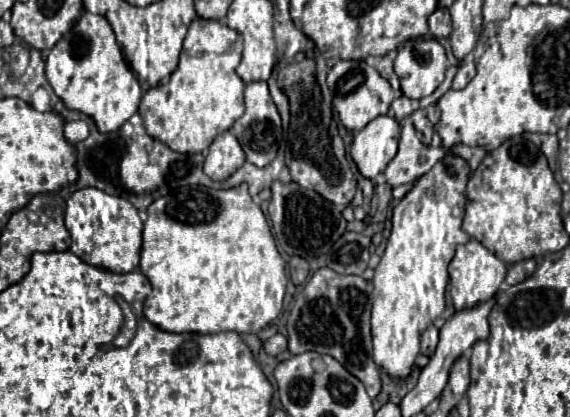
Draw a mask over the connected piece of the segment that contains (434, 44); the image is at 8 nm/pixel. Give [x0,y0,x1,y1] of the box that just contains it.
[395,39,447,99]

